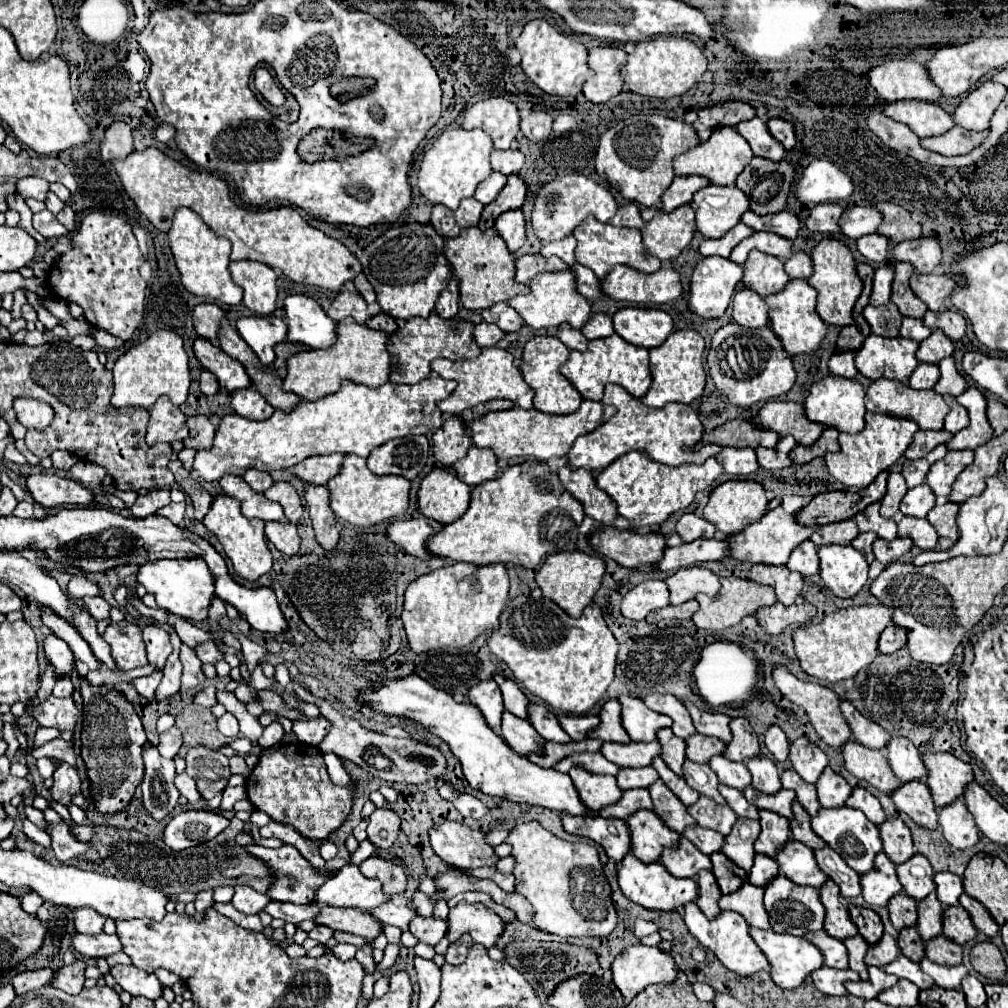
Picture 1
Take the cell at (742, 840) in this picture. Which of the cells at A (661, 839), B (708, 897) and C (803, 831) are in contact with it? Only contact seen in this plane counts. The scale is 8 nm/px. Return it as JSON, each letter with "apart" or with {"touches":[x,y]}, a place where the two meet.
{"A":"apart","B":"apart","C":"apart"}

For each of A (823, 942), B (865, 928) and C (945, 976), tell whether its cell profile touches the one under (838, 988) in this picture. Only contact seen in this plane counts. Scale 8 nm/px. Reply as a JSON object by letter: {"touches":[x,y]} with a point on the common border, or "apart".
{"A":{"touches":[835,968]},"B":"apart","C":"apart"}

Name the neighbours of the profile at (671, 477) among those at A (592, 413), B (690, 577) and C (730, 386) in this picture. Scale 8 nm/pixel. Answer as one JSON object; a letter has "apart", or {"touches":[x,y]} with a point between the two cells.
{"A":"apart","B":"apart","C":"apart"}

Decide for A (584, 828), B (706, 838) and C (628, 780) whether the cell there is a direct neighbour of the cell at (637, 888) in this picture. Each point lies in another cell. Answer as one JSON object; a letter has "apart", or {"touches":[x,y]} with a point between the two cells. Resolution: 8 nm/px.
{"A":{"touches":[624,857]},"B":"apart","C":"apart"}

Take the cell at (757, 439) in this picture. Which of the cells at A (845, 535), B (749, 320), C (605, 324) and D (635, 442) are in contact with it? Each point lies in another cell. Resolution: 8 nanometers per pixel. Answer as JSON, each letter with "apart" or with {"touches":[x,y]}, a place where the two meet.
{"A":"apart","B":"apart","C":"apart","D":{"touches":[709,444]}}

